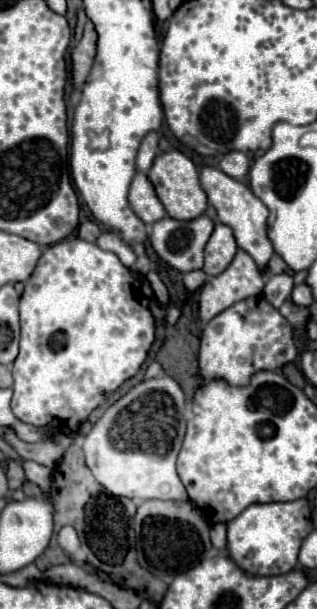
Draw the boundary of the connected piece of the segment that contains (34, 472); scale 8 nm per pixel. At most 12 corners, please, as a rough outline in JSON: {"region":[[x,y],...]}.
{"region":[[34,461],[22,463],[26,479],[50,489],[52,471]]}

